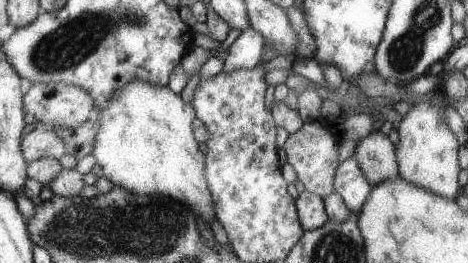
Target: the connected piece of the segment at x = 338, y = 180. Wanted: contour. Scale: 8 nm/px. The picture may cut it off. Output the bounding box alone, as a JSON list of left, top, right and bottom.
[334,158,373,213]

